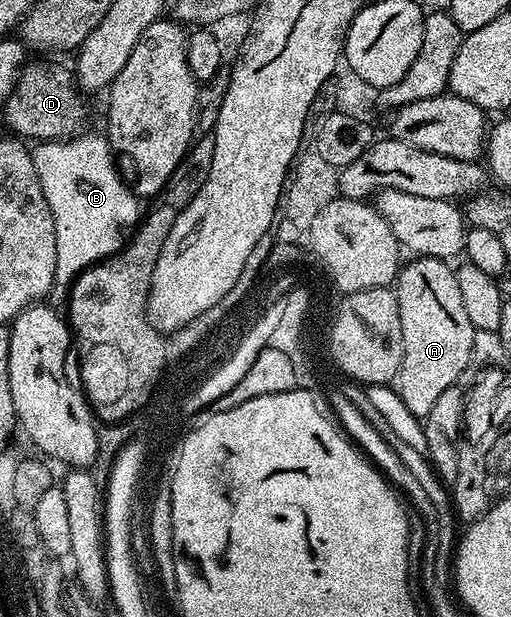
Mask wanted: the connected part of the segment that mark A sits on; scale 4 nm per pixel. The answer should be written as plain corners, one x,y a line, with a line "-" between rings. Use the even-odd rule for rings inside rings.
415,257
400,268
397,284
393,289
399,314
401,315
401,339
403,340
403,368
397,378
399,398
420,419
429,415
433,403
444,393
445,387
456,384
459,376
467,369
471,361
471,352
475,349
477,331
473,323
469,323
469,314
465,312
465,302
461,299
461,291
457,287
455,269
448,262
436,257

